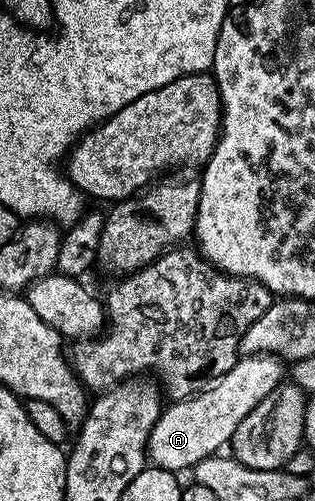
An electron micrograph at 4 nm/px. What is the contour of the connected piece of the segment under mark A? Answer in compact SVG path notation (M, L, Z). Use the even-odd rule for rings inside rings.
M252 353L240 358L232 369L224 368L204 393L184 396L164 408L147 440L147 456L152 466L172 471L194 470L201 459L216 456L222 450L219 448L230 442L237 427L241 427L241 419L278 385L284 384L284 362L272 353Z

